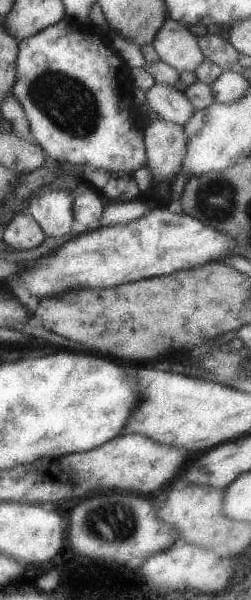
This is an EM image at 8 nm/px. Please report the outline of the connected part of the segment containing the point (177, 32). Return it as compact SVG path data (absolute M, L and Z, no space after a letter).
M167 17L162 27L155 33L151 43L158 59L178 72L193 71L205 59L194 37L186 26Z

